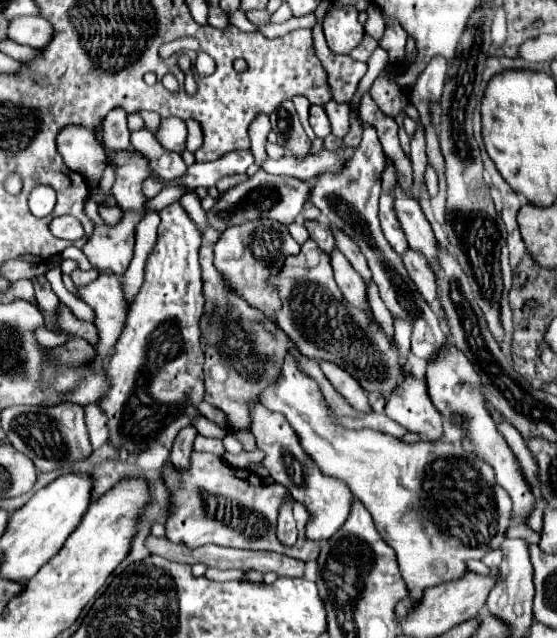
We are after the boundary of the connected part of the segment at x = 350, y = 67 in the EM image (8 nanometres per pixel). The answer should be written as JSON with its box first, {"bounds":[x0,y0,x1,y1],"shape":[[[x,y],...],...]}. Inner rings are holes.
{"bounds":[313,24,367,102],"shape":[[[315,24],[313,38],[315,38],[317,56],[323,62],[325,70],[329,72],[329,86],[333,90],[333,100],[335,102],[351,102],[353,94],[357,92],[359,80],[367,72],[367,64],[365,62],[357,62],[351,56],[333,54],[329,50],[329,46],[325,44],[321,24]]]}

